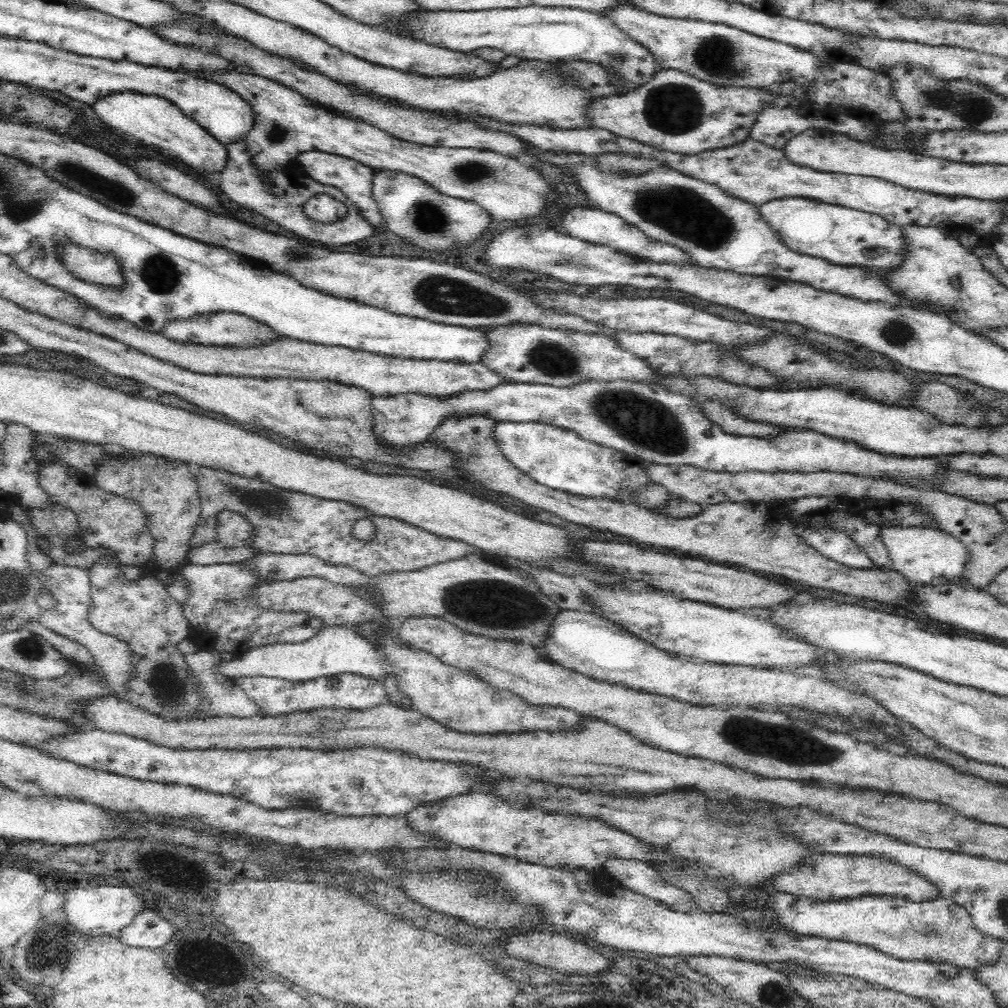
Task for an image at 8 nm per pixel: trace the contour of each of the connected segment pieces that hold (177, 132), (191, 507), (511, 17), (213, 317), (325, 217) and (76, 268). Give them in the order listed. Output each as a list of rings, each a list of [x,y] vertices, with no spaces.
[[[130,91],[115,92],[98,99],[93,104],[93,108],[102,122],[124,134],[130,134],[128,137],[139,144],[170,150],[182,162],[188,162],[194,168],[204,168],[208,172],[220,174],[227,167],[229,156],[226,145],[216,140],[198,123],[186,117],[178,106],[165,98]]]
[[[111,451],[110,460],[95,474],[98,488],[116,496],[138,503],[144,511],[146,529],[154,541],[153,554],[157,565],[164,571],[171,571],[187,563],[189,542],[196,530],[201,528],[201,502],[196,490],[196,481],[186,466],[172,466],[164,458],[133,454],[126,451]]]
[[[524,6],[520,8],[498,8],[481,11],[428,11],[408,12],[402,14],[400,22],[394,22],[396,32],[402,36],[408,36],[418,42],[432,46],[446,48],[454,52],[472,53],[481,48],[493,48],[501,50],[507,56],[515,56],[526,60],[544,60],[551,64],[558,62],[572,62],[575,60],[594,63],[602,66],[604,71],[612,75],[616,81],[618,94],[636,90],[642,85],[648,84],[658,72],[659,64],[655,56],[637,40],[628,36],[614,21],[603,13],[590,12],[586,9],[554,6]]]
[[[216,312],[206,315],[195,315],[188,319],[175,319],[168,322],[163,332],[170,340],[178,343],[202,344],[218,347],[250,347],[260,345],[267,341],[279,338],[270,327],[247,318],[242,314],[232,312]]]
[[[328,194],[312,196],[300,204],[300,209],[306,217],[322,224],[338,222],[347,215],[347,206]]]
[[[68,243],[59,250],[59,256],[65,267],[80,280],[109,288],[122,286],[122,273],[112,255],[102,255]]]

